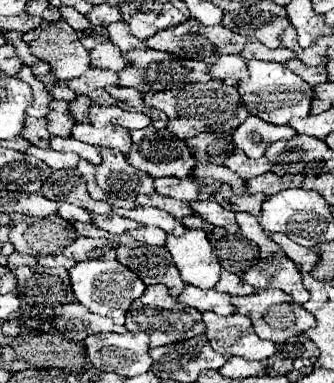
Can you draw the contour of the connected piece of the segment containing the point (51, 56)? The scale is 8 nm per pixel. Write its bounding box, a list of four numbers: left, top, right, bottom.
[23,21,89,81]

